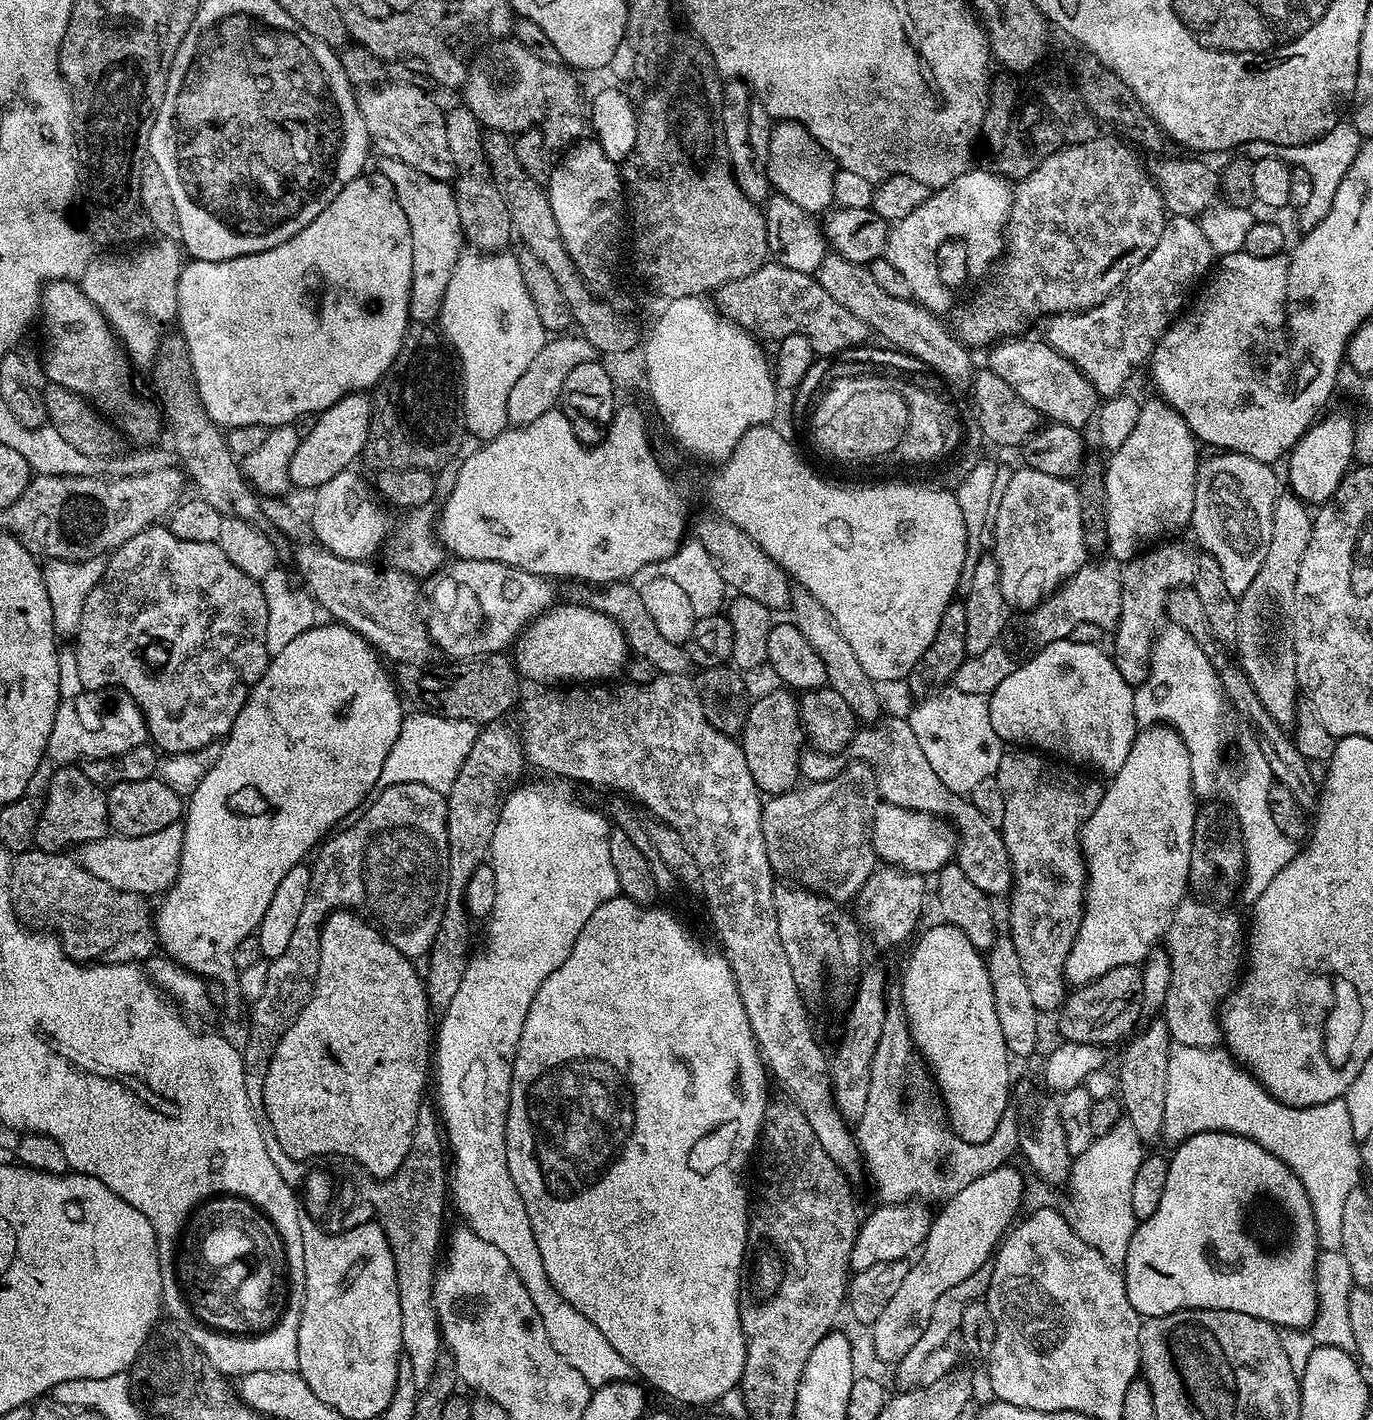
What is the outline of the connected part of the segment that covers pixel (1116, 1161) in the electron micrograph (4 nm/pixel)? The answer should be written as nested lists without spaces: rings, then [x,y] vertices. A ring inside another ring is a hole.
[[[1121,1118],[1114,1130],[1095,1137],[1085,1152],[1074,1157],[1072,1171],[1066,1177],[1068,1200],[1072,1203],[1072,1228],[1078,1238],[1094,1246],[1106,1262],[1117,1266],[1126,1262],[1130,1238],[1136,1232],[1138,1221],[1134,1206],[1130,1206],[1130,1198],[1134,1198],[1134,1177],[1138,1175],[1138,1166],[1142,1166],[1145,1155],[1144,1141],[1138,1138],[1127,1118]]]

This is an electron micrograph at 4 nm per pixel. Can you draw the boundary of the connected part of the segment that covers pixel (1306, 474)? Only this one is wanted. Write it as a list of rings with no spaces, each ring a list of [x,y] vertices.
[[[1344,412],[1321,415],[1286,457],[1291,495],[1312,506],[1323,504],[1332,497],[1334,490],[1338,490],[1338,486],[1348,475],[1355,455],[1356,425],[1353,417],[1348,417]]]

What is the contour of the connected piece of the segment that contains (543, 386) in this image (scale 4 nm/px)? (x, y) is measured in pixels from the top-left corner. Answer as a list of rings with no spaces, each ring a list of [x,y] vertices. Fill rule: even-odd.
[[[560,334],[545,342],[542,350],[538,350],[538,355],[531,360],[530,366],[526,366],[522,378],[514,382],[514,390],[510,390],[506,404],[509,425],[529,424],[534,422],[534,418],[542,418],[542,414],[553,411],[560,403],[566,374],[570,374],[574,366],[597,359],[597,356],[596,347],[579,334]]]

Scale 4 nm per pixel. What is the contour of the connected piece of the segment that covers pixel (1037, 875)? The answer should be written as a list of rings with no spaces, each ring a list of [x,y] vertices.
[[[1008,750],[1003,753],[1000,768],[995,775],[998,786],[1002,786],[1002,798],[1006,802],[1006,818],[1002,835],[1006,842],[1006,850],[1010,854],[1010,866],[1012,867],[1012,891],[1007,897],[1008,903],[1008,924],[1010,935],[1014,946],[1018,950],[1018,958],[1022,958],[1022,970],[1026,974],[1026,986],[1030,986],[1030,998],[1034,998],[1034,1006],[1039,1008],[1041,1013],[1055,1013],[1063,1005],[1066,999],[1066,981],[1064,979],[1064,963],[1072,949],[1074,938],[1080,929],[1080,919],[1084,916],[1084,886],[1088,883],[1088,870],[1084,867],[1084,852],[1080,849],[1080,831],[1083,830],[1085,822],[1098,810],[1098,802],[1105,790],[1103,783],[1099,784],[1091,775],[1080,770],[1073,770],[1047,755],[1036,750]]]

